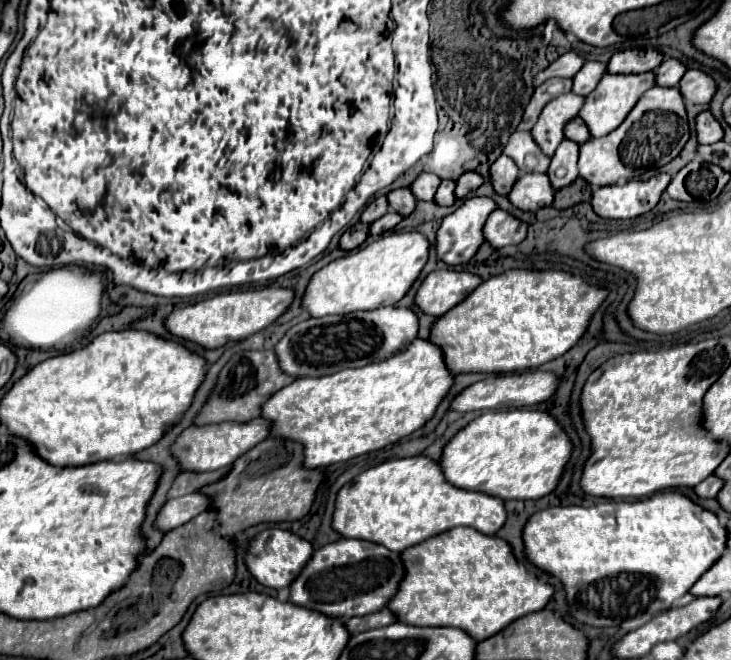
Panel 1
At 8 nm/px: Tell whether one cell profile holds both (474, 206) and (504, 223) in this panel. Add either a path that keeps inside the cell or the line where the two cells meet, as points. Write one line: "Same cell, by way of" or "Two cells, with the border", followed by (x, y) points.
Two cells, with the border (484, 243), (484, 239), (482, 236), (484, 222), (487, 221), (488, 214), (491, 214), (497, 208)

